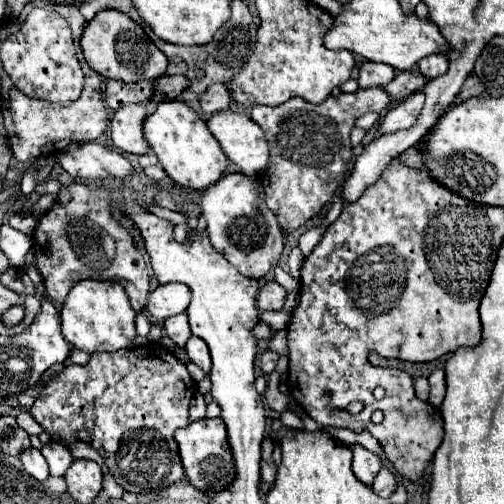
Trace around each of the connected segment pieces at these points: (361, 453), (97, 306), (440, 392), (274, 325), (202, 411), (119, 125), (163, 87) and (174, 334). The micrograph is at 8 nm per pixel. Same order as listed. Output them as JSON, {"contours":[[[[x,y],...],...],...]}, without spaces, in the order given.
{"contours":[[[[346,444],[346,446],[352,450],[352,456],[354,456],[354,460],[352,460],[352,472],[354,472],[354,476],[362,484],[370,486],[374,482],[376,474],[380,472],[380,468],[382,468],[380,456],[376,456],[374,452],[362,448],[360,444]]],[[[82,280],[78,282],[64,306],[60,310],[62,316],[62,336],[68,344],[84,352],[116,352],[120,348],[132,348],[136,338],[136,312],[130,306],[130,300],[124,288],[118,282],[98,282],[98,280]]],[[[434,370],[428,380],[430,380],[430,400],[428,402],[432,406],[440,406],[442,400],[444,400],[444,394],[446,394],[446,374],[444,374],[444,370]]],[[[260,312],[260,320],[268,324],[272,330],[286,330],[290,322],[288,312]]],[[[198,392],[190,404],[190,418],[192,420],[204,420],[206,418],[206,402],[204,396]]],[[[126,104],[126,108],[116,110],[110,122],[110,138],[114,146],[130,154],[148,154],[150,146],[142,132],[146,116],[148,110],[142,104]]],[[[162,76],[156,80],[158,92],[154,92],[154,104],[160,100],[176,100],[186,88],[190,86],[190,80],[186,76]]],[[[182,312],[182,314],[178,314],[178,316],[174,316],[174,318],[168,318],[168,320],[164,320],[164,330],[166,330],[166,334],[182,348],[184,344],[186,344],[186,340],[192,336],[192,332],[190,332],[190,326],[188,326],[188,316]]]]}

